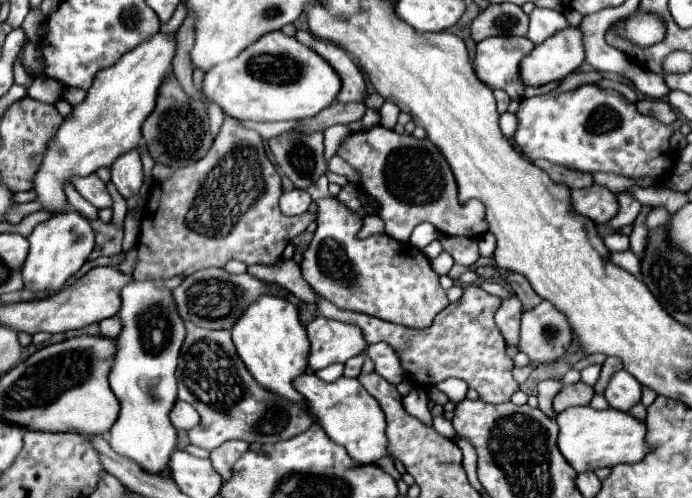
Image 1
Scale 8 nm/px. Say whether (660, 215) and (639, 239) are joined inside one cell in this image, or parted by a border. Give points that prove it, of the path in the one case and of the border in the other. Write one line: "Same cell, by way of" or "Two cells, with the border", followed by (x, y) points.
Two cells, with the border (650, 232), (647, 226), (645, 225), (645, 219), (647, 218), (647, 215), (651, 212), (651, 209)

